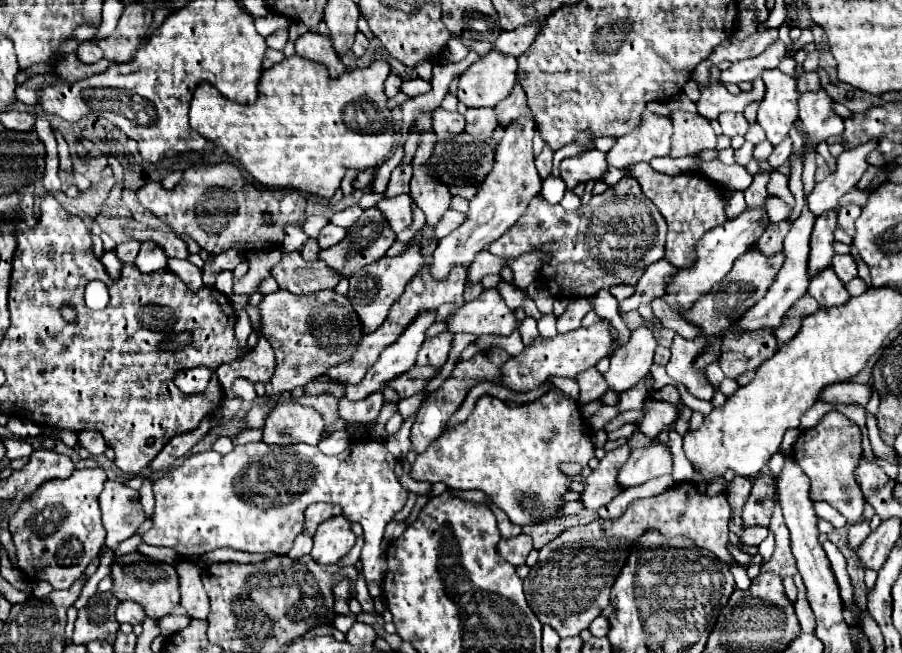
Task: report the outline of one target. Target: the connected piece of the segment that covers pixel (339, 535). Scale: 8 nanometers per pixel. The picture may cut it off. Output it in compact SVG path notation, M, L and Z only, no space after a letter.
M334 516L318 526L310 556L318 564L336 564L356 542L350 522L344 516Z

